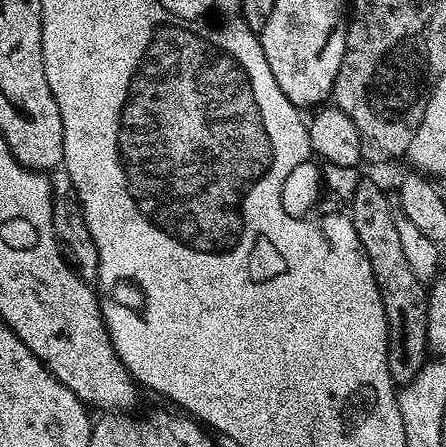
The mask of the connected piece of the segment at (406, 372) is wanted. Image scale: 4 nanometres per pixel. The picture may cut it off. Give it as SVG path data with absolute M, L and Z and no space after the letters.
M360 180L357 191L353 191L349 202L349 216L353 223L353 231L357 231L357 239L369 259L369 267L373 271L373 279L379 288L383 300L383 314L387 320L387 366L389 375L396 386L402 387L421 371L421 367L429 360L427 347L427 295L428 290L420 282L413 271L409 271L409 263L405 260L405 251L401 248L401 238L397 236L396 214L393 212L393 201L383 194L383 189L375 181Z

